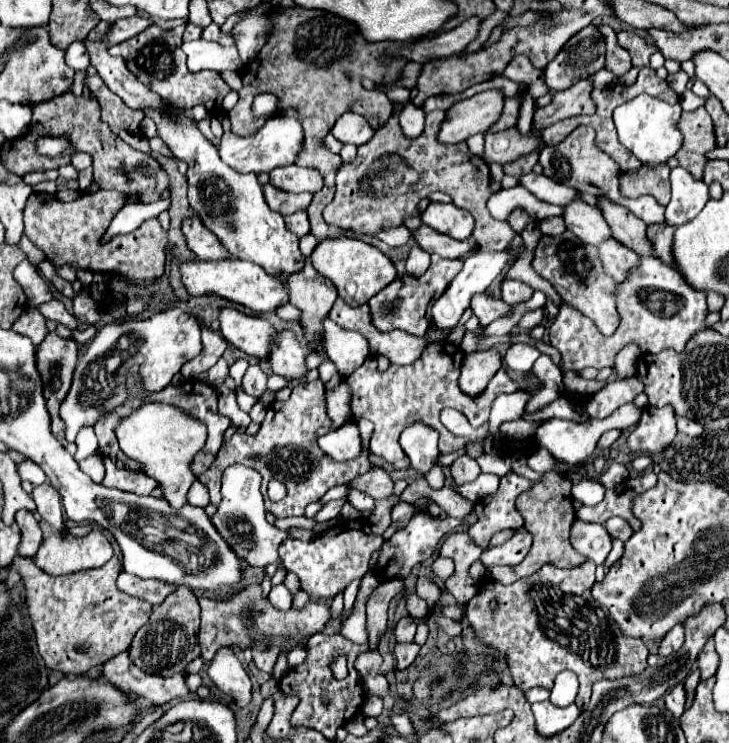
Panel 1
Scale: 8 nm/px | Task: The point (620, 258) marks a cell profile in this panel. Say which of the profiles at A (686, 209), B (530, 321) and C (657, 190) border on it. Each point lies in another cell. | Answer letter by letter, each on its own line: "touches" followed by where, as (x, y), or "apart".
A: apart
B: apart
C: apart

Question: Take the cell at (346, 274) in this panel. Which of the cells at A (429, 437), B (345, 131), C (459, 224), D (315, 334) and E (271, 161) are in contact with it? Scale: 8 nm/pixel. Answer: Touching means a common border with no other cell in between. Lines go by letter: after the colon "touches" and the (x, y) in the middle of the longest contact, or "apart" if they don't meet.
A: apart
B: apart
C: apart
D: touches (324, 276)
E: apart

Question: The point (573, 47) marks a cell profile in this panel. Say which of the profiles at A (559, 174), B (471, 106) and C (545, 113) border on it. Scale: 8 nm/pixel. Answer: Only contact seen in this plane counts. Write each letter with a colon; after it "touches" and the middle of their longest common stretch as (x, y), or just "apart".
A: apart
B: apart
C: touches (572, 85)

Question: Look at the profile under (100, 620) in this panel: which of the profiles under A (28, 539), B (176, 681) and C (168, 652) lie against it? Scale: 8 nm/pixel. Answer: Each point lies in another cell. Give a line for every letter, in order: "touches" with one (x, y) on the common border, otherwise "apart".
A: touches (25, 557)
B: touches (115, 656)
C: touches (140, 628)

